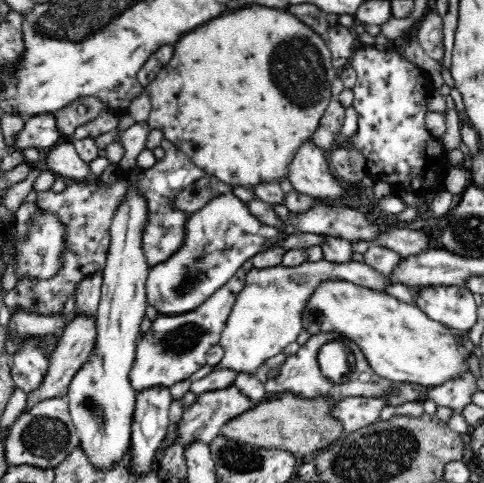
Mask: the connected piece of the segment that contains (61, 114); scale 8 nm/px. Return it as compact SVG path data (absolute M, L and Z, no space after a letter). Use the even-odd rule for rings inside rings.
M84 97L75 100L70 106L55 113L57 128L61 134L69 138L75 128L99 117L105 110L107 106L97 98Z

